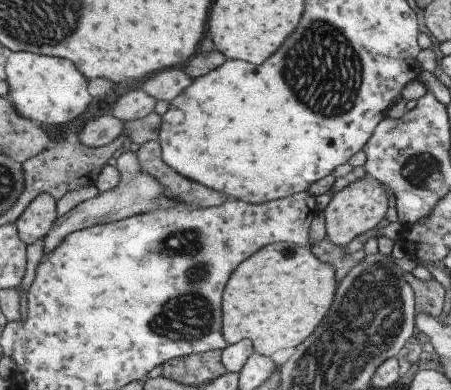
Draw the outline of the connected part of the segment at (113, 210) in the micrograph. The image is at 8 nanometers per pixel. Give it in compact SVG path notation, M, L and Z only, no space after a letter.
M129 151L117 156L115 167L119 170L121 176L118 185L108 191L101 191L100 195L76 206L72 211L69 211L68 215L59 216L52 230L45 236L46 254L53 252L72 232L82 231L95 225L108 225L131 217L154 213L163 206L183 204L183 202L179 202L179 200L170 197L166 193L166 186L163 186L160 180L142 169L139 153Z

